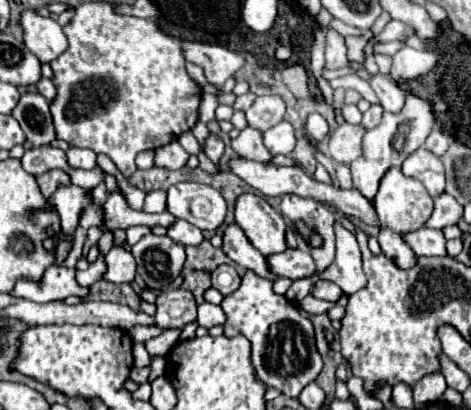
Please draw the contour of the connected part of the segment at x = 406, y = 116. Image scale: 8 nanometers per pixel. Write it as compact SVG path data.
M405 91L405 105L399 113L383 113L381 123L375 129L369 129L363 139L363 155L351 163L351 175L353 185L373 201L373 195L377 193L377 183L381 181L381 175L393 165L401 165L405 161L405 155L419 149L425 139L429 137L431 129L435 125L433 117L433 105L427 99L417 97L413 91Z

